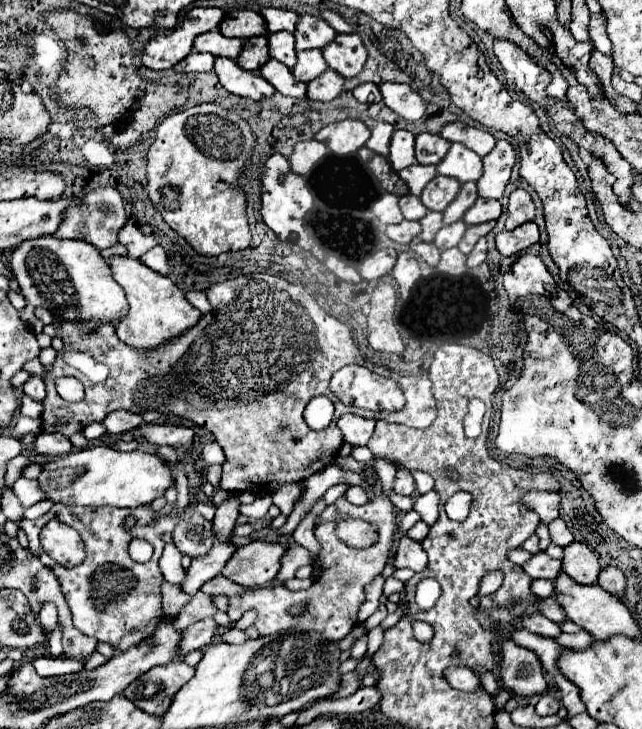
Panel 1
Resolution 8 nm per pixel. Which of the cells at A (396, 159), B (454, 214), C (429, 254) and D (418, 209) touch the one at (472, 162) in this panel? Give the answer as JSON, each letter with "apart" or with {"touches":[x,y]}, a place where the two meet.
{"A":"apart","B":{"touches":[469,181]},"C":"apart","D":"apart"}

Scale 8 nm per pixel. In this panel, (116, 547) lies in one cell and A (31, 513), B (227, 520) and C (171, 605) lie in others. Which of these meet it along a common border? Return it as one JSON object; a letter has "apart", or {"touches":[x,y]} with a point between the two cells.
{"A":{"touches":[38,517]},"B":{"touches":[214,512]},"C":{"touches":[161,600]}}

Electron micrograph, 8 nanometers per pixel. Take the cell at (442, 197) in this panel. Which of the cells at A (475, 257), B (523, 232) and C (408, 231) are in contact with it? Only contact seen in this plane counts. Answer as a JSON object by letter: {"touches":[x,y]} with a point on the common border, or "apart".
{"A":"apart","B":"apart","C":"apart"}

